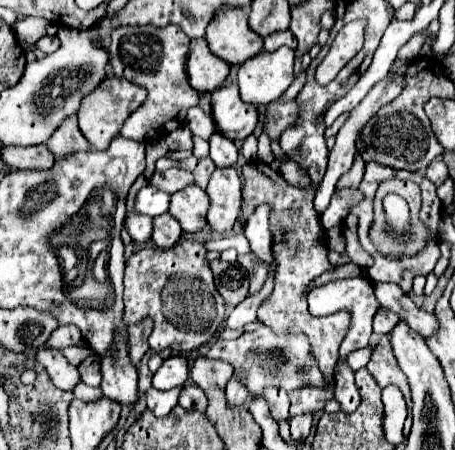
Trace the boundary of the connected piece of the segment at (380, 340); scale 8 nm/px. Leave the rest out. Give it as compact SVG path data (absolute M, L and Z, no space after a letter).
M377 336L375 340L375 352L367 364L367 370L371 372L371 376L381 384L395 384L401 390L407 406L408 415L404 423L403 434L409 434L409 428L412 426L412 407L411 391L405 374L401 374L401 368L397 366L397 360L391 352L391 344L389 344L389 336Z

